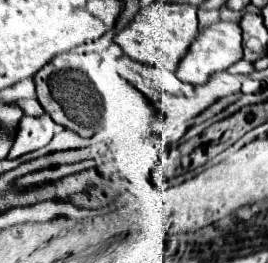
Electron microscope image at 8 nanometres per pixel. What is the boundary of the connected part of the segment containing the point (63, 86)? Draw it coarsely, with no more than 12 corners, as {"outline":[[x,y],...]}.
{"outline":[[80,54],[36,76],[38,102],[78,136],[100,128],[98,86]]}

